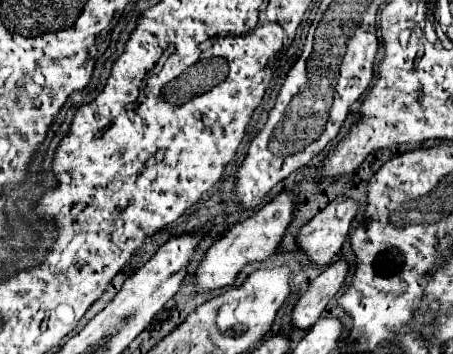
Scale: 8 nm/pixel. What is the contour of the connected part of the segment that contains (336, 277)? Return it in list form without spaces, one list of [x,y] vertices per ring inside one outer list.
[[[335,261],[331,263],[315,281],[311,281],[309,289],[299,297],[291,313],[291,325],[295,329],[307,331],[319,317],[325,305],[337,295],[347,277],[347,263]]]

